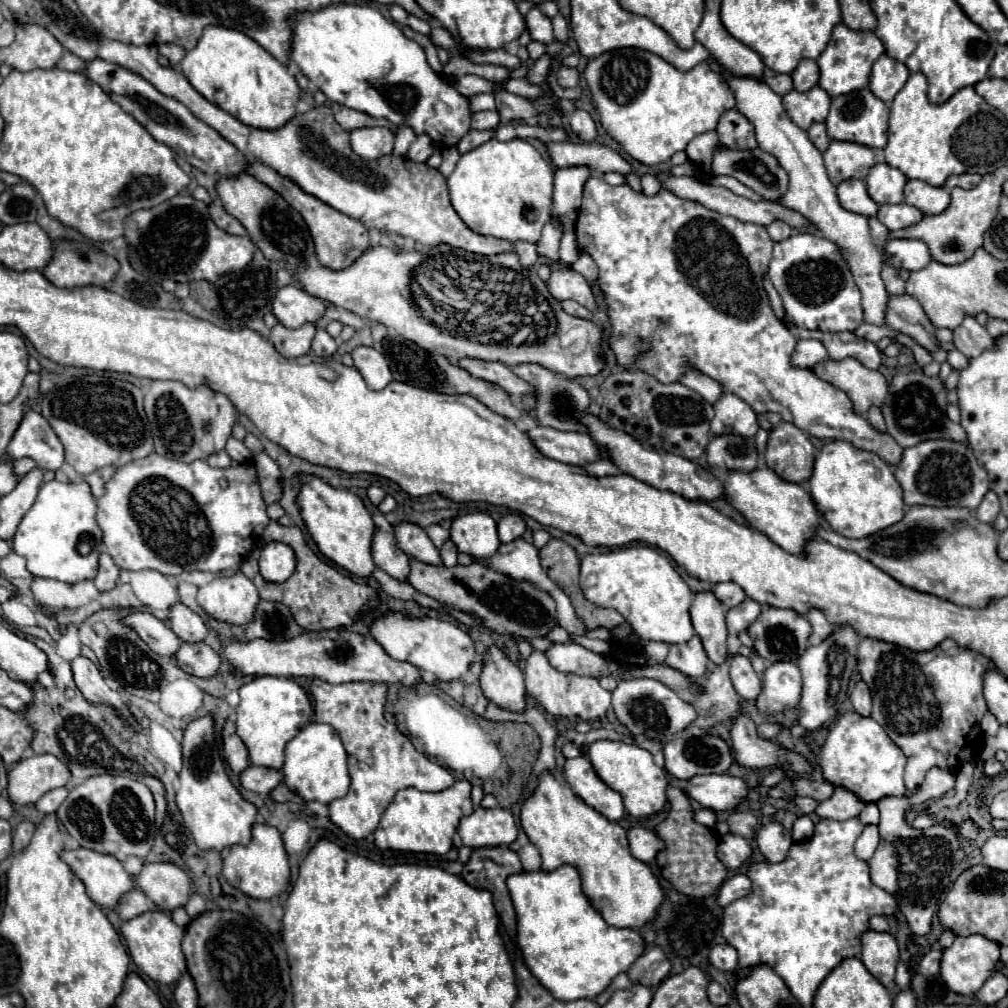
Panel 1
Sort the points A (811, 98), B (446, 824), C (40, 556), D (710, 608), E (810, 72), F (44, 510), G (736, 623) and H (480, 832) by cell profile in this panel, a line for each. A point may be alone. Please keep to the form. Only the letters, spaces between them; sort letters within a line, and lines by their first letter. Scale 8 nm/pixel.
A
B
C F
D
E
G
H

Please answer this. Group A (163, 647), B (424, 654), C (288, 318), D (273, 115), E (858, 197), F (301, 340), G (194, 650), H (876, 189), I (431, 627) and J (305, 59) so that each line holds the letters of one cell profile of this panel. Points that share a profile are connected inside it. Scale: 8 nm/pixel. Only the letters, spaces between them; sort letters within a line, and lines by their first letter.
A
B I
C
D
E
F
G
H
J

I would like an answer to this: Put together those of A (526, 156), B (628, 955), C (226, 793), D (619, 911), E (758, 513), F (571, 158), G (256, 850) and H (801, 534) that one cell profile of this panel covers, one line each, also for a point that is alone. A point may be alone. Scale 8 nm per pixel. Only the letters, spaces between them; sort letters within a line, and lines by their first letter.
A
B
C
D
E H
F
G

